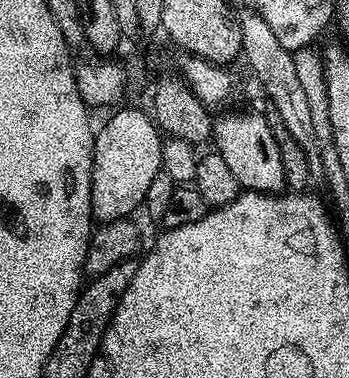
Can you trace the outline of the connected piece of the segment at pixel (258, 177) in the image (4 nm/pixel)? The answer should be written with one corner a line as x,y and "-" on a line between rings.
263,113
217,117
214,122
215,142
215,153
220,154
222,160
226,160
230,172
234,172
234,180
238,180
241,188
257,190
263,194
278,194
285,189
282,156

